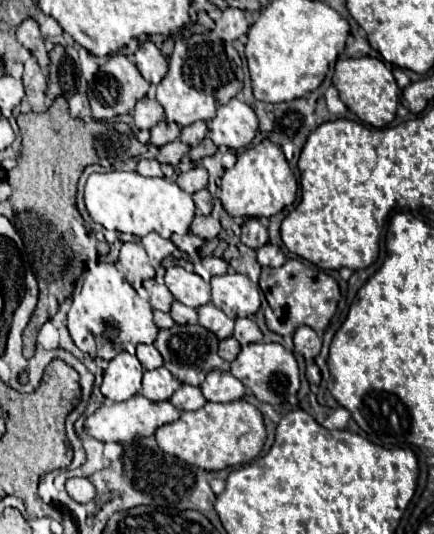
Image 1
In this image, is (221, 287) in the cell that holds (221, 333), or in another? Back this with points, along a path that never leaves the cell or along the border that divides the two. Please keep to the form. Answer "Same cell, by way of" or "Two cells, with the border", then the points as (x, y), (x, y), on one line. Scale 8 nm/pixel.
Two cells, with the border (211, 302), (216, 307), (218, 307), (218, 309), (222, 309), (222, 311), (224, 311), (224, 313), (226, 313), (228, 317), (231, 317), (235, 320)

